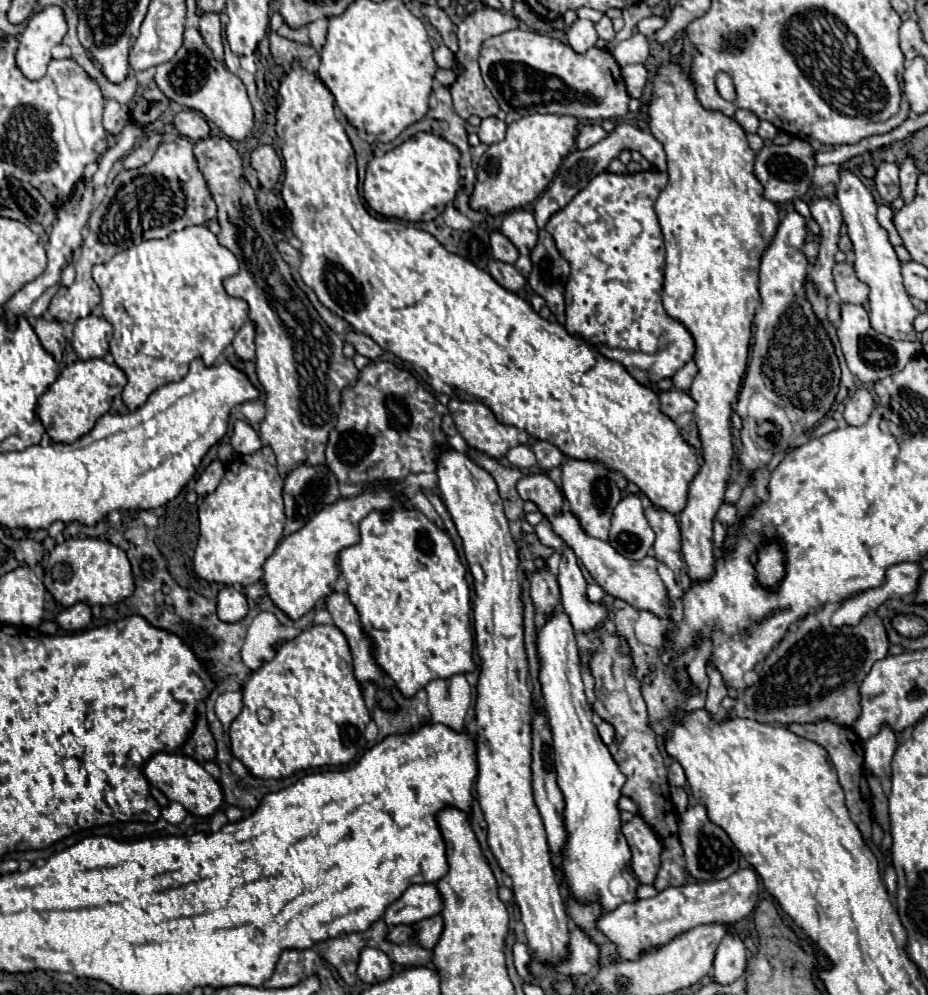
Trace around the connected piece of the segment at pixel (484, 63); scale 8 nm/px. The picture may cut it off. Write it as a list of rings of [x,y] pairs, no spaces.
[[[511,29],[501,35],[489,37],[481,45],[479,67],[483,81],[491,95],[497,99],[499,107],[505,113],[519,113],[519,115],[533,115],[533,113],[553,113],[553,115],[571,115],[577,119],[591,119],[591,121],[605,121],[605,119],[619,119],[629,115],[629,93],[625,91],[625,81],[621,77],[621,67],[611,57],[609,51],[591,47],[587,53],[575,53],[567,43],[533,33],[523,29]]]

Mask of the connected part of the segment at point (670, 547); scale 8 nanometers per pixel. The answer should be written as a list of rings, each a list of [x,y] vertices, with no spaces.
[[[649,505],[645,509],[645,517],[655,531],[655,559],[663,561],[669,569],[675,571],[677,581],[679,581],[679,569],[681,569],[681,559],[679,559],[679,549],[681,549],[681,539],[679,539],[679,527],[677,519],[673,513],[659,509],[655,505]]]

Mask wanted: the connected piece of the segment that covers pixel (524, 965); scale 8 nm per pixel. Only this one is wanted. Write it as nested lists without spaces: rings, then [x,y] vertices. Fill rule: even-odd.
[[[517,941],[517,943],[513,945],[513,957],[515,957],[517,973],[519,973],[523,979],[527,979],[527,977],[529,977],[529,963],[531,963],[531,953],[529,953],[527,945],[521,943],[521,941]]]

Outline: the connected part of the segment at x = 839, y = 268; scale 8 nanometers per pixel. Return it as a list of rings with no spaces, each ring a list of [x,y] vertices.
[[[835,263],[833,277],[835,277],[839,301],[845,301],[845,303],[865,303],[867,301],[869,287],[863,281],[859,281],[855,269],[849,263]]]

